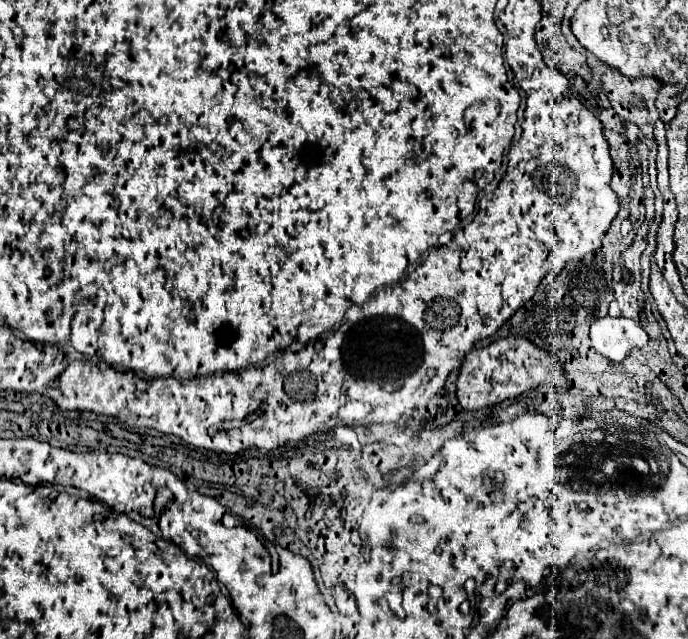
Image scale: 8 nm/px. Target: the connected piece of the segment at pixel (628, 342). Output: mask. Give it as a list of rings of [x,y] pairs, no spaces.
[[[599,318],[591,324],[591,344],[593,348],[607,356],[611,362],[621,364],[631,348],[643,348],[649,342],[647,332],[629,318]]]

